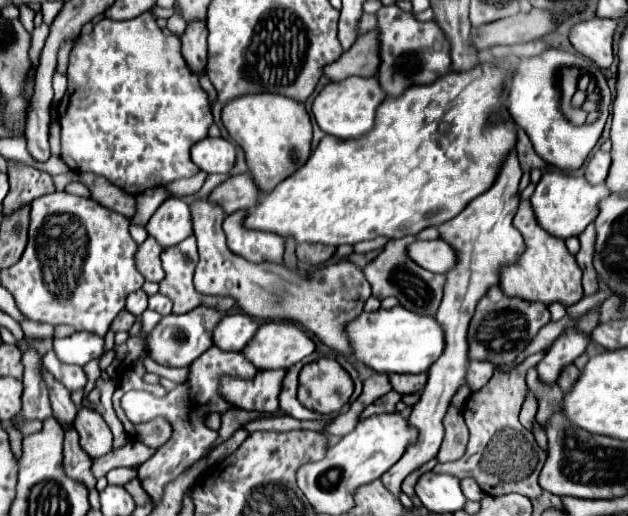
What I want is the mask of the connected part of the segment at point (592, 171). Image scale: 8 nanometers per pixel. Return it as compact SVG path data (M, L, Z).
M596 150L596 152L590 156L588 164L586 164L586 172L584 172L586 180L588 180L590 184L602 184L602 182L606 180L606 176L608 176L610 164L612 164L610 152Z

